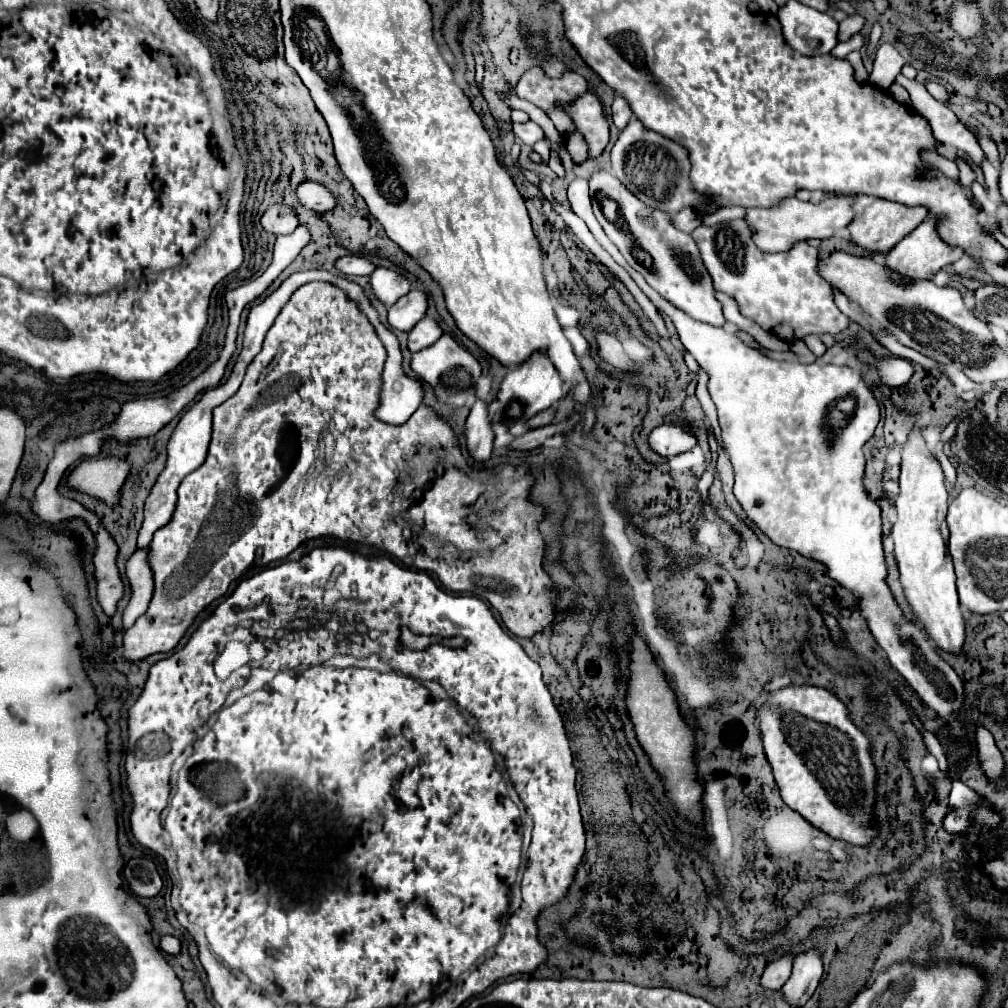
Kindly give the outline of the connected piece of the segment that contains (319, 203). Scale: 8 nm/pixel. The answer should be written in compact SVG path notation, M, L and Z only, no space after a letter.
M306 181L306 183L298 185L296 197L304 207L310 207L320 213L332 211L336 207L336 197L332 193L328 193L326 185L320 185L314 181Z

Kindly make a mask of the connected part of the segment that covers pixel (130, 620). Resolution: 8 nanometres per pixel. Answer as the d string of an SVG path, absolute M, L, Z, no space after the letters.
M148 547L138 549L126 565L128 581L132 585L132 599L124 611L124 629L132 627L142 617L152 601L152 569L148 565Z

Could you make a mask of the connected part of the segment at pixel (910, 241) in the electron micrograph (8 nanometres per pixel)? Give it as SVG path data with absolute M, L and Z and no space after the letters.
M928 217L924 223L920 223L912 233L908 233L888 255L886 255L886 265L890 269L894 269L896 273L914 277L914 279L932 279L934 273L954 261L958 261L964 255L964 249L960 247L952 247L948 243L944 243L940 239L940 235L936 233L936 225L938 219L936 217Z

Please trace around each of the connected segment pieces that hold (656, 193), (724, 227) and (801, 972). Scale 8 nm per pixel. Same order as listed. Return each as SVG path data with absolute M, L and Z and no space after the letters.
M630 119L630 123L620 131L620 137L612 147L612 171L616 179L630 189L630 193L664 213L676 213L684 207L706 207L714 203L712 197L704 197L692 187L688 151L676 141L668 141L660 133L644 129L638 119Z
M734 219L734 221L724 221L718 225L702 225L692 231L692 237L700 249L702 261L714 281L716 291L724 291L730 297L734 297L740 303L740 311L754 319L762 327L770 327L774 335L778 335L784 341L794 341L802 339L810 333L822 335L830 333L836 335L848 327L848 317L840 313L840 309L832 301L832 289L830 283L824 281L818 273L818 251L810 247L806 241L798 241L792 245L792 249L784 253L764 253L756 247L752 241L752 229L748 229L744 219Z
M810 949L806 953L800 953L794 959L794 969L792 969L790 979L782 987L784 999L794 1007L804 1005L812 997L814 989L818 987L822 973L824 969L822 969L820 949Z

